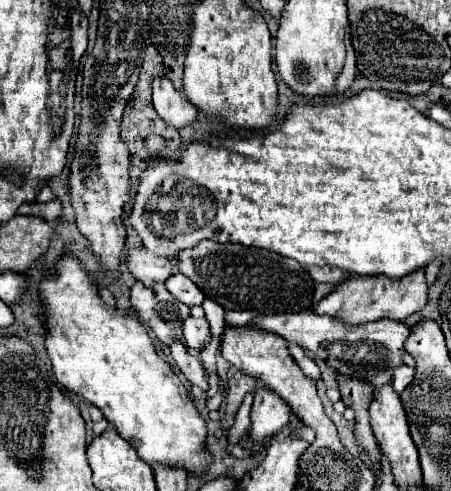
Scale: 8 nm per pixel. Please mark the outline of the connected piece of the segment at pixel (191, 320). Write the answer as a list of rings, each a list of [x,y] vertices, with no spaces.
[[[188,317],[184,321],[184,339],[186,339],[186,345],[194,351],[200,351],[202,345],[210,339],[212,331],[210,331],[210,323],[206,317]]]

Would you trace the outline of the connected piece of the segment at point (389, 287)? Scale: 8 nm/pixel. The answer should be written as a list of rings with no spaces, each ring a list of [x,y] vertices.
[[[424,269],[404,277],[402,281],[390,281],[388,277],[352,277],[350,281],[340,283],[332,293],[322,301],[310,307],[316,315],[328,315],[344,325],[362,325],[376,319],[394,319],[404,321],[406,317],[420,311],[428,301],[428,289],[424,279]]]

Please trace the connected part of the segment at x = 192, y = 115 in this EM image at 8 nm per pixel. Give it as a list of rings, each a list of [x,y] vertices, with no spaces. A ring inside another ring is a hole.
[[[166,77],[154,79],[152,89],[154,109],[166,125],[182,131],[184,127],[192,127],[196,123],[198,109],[184,97],[184,93],[178,93]]]

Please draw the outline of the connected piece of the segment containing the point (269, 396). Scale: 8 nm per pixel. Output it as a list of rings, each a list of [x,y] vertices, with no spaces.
[[[260,387],[254,395],[254,403],[252,403],[252,411],[250,411],[250,439],[256,441],[256,445],[270,445],[270,437],[274,437],[274,433],[282,431],[286,425],[290,423],[290,407],[276,397],[274,393],[270,393],[266,387]]]

